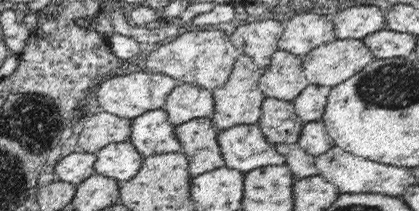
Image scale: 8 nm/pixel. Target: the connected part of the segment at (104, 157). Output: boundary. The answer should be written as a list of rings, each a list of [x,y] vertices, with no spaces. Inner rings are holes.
[[[131,141],[110,143],[96,154],[95,171],[97,174],[117,180],[129,181],[141,169],[144,156],[137,151]]]

